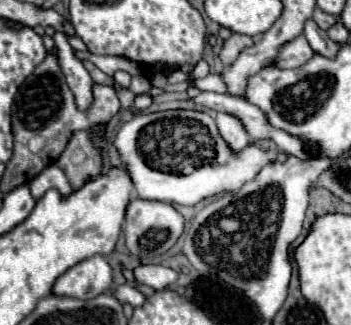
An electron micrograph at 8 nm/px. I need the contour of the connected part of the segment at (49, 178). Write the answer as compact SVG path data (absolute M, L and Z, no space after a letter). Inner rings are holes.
M47 166L47 170L39 172L31 182L29 182L29 190L31 190L31 196L35 200L39 200L47 190L55 188L63 198L71 196L73 194L73 188L69 186L67 182L67 176L57 168L57 166Z

